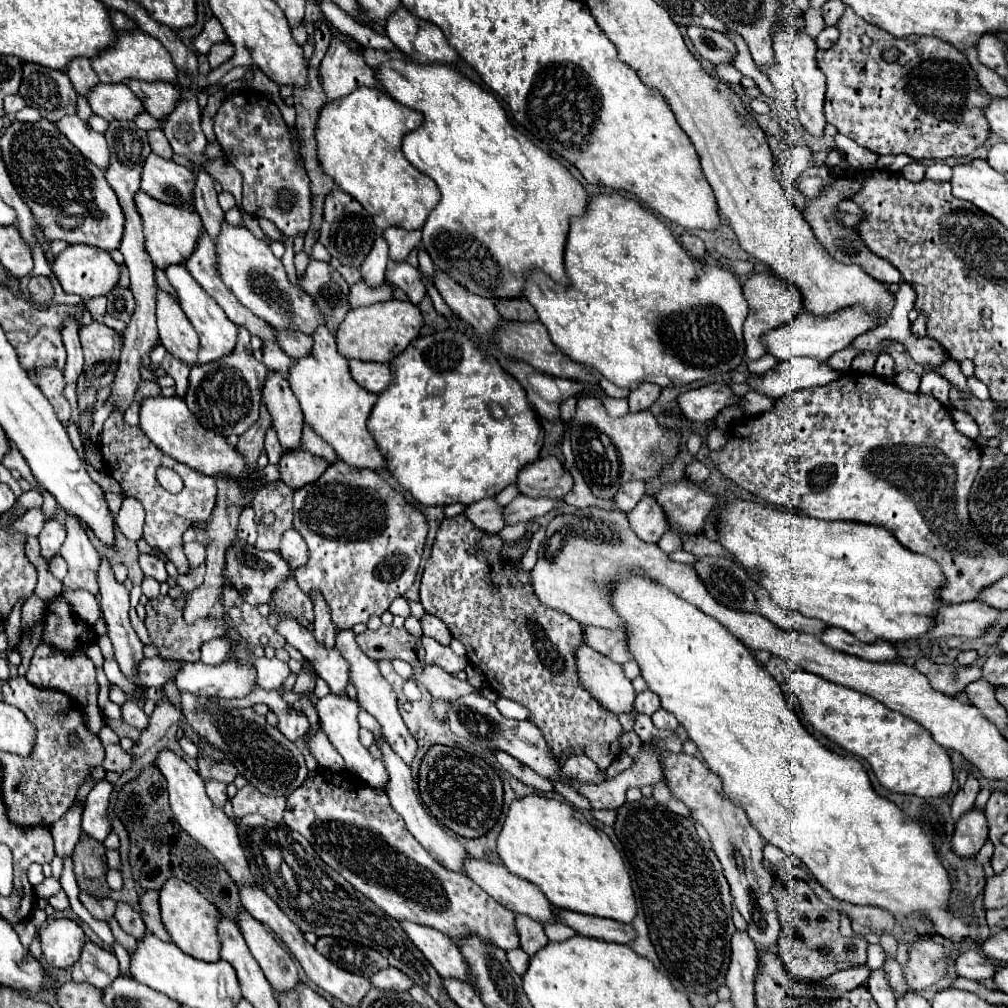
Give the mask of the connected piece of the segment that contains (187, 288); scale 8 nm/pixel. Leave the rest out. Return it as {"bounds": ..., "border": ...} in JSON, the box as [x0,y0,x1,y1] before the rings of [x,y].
{"bounds":[164,263,236,363],"border":[[[184,263],[178,265],[168,265],[164,269],[170,285],[176,289],[178,293],[178,301],[182,311],[186,313],[188,321],[192,323],[192,327],[196,329],[198,337],[200,337],[200,349],[198,349],[198,361],[200,363],[210,363],[216,361],[220,357],[224,357],[226,353],[230,353],[236,345],[236,325],[226,317],[226,313],[222,313],[222,309],[218,309],[218,305],[214,305],[214,299],[190,277],[190,271],[186,269]]]}

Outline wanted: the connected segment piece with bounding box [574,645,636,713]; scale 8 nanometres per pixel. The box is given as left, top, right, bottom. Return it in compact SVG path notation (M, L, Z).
M578 645L576 649L576 669L578 679L584 689L608 711L630 713L634 711L634 689L624 677L622 665L610 661L588 645Z

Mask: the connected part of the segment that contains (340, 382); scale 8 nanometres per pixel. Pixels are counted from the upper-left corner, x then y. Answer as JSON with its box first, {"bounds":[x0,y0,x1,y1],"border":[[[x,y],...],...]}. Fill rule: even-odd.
{"bounds":[288,325,384,469],"border":[[[320,325],[314,331],[314,353],[292,359],[288,383],[300,401],[304,421],[338,453],[338,457],[356,469],[382,469],[384,457],[366,429],[366,419],[376,403],[374,393],[366,393],[350,375],[348,359],[336,349],[334,335]]]}

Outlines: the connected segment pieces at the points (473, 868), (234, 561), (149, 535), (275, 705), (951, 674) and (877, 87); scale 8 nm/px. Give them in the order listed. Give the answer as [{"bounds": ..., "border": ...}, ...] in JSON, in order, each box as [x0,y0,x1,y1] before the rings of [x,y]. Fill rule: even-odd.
[{"bounds":[464,855,556,923],"border":[[[468,855],[464,861],[464,873],[468,879],[472,879],[476,885],[480,885],[492,899],[496,899],[506,909],[510,909],[514,913],[524,913],[524,915],[528,915],[540,923],[556,919],[554,911],[552,911],[552,903],[532,883],[510,873],[502,863],[494,863],[494,861],[486,861],[486,859],[478,859],[478,857]]]},{"bounds":[224,541,292,605],"border":[[[240,541],[232,543],[226,549],[226,567],[224,567],[224,579],[244,597],[250,605],[262,605],[268,603],[272,597],[272,591],[292,575],[288,563],[276,553],[276,551],[260,551],[254,547],[248,547]]]},{"bounds":[102,413,216,575],"border":[[[112,413],[104,423],[102,433],[102,457],[106,467],[112,471],[112,477],[120,481],[124,493],[128,497],[136,497],[142,501],[146,509],[146,523],[144,523],[144,539],[152,547],[160,547],[162,553],[176,565],[178,573],[184,575],[188,571],[188,561],[182,551],[182,535],[192,523],[206,525],[210,519],[210,513],[216,505],[216,481],[214,477],[202,475],[196,469],[190,469],[188,465],[178,463],[170,455],[164,455],[144,433],[140,427],[128,427],[122,421],[120,413]],[[158,467],[170,467],[184,479],[184,489],[178,495],[172,495],[166,491],[158,479],[156,471]]]},{"bounds":[214,687,310,741],"border":[[[256,687],[248,697],[244,699],[230,699],[230,701],[224,701],[224,699],[218,699],[214,697],[216,705],[222,705],[222,707],[230,707],[230,709],[236,709],[236,707],[244,707],[244,705],[256,705],[256,703],[266,703],[278,717],[278,729],[280,733],[290,739],[290,741],[296,741],[300,735],[304,735],[310,727],[308,719],[304,713],[300,711],[294,711],[290,709],[290,705],[282,699],[280,693],[276,691],[264,691],[260,687]]]},{"bounds":[916,657,980,697],"border":[[[920,657],[916,663],[916,669],[928,677],[930,685],[944,693],[956,697],[958,693],[964,691],[964,687],[976,679],[980,679],[980,667],[978,665],[968,665],[968,667],[954,667],[954,665],[940,665],[934,663],[928,657]]]},{"bounds":[816,7,990,161],"border":[[[846,7],[840,39],[832,49],[818,51],[816,59],[818,67],[826,75],[826,123],[832,123],[838,133],[850,137],[876,155],[906,153],[916,161],[944,161],[948,157],[966,157],[988,139],[990,127],[982,115],[982,107],[990,101],[990,95],[976,81],[966,57],[948,41],[938,41],[938,37],[890,37],[890,33],[874,25],[866,25],[862,17]],[[862,33],[872,39],[870,47],[860,43]],[[886,47],[898,47],[902,51],[898,61],[886,63],[882,59],[882,51]]]}]

